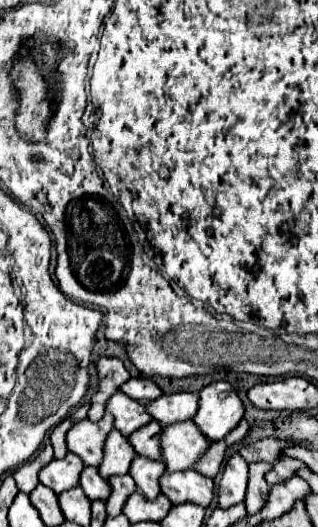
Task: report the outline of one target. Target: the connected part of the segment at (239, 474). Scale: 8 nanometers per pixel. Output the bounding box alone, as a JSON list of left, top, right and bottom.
[217,454,247,508]

